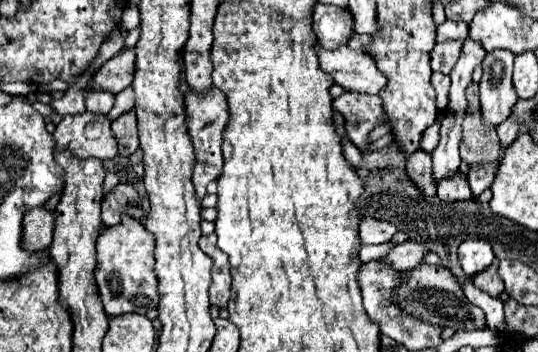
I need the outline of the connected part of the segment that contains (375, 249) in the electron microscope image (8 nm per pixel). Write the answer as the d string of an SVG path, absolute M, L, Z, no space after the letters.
M388 242L388 244L380 244L380 246L362 246L362 248L360 248L360 260L362 260L362 262L376 260L376 258L382 256L390 246L394 246L394 244Z

